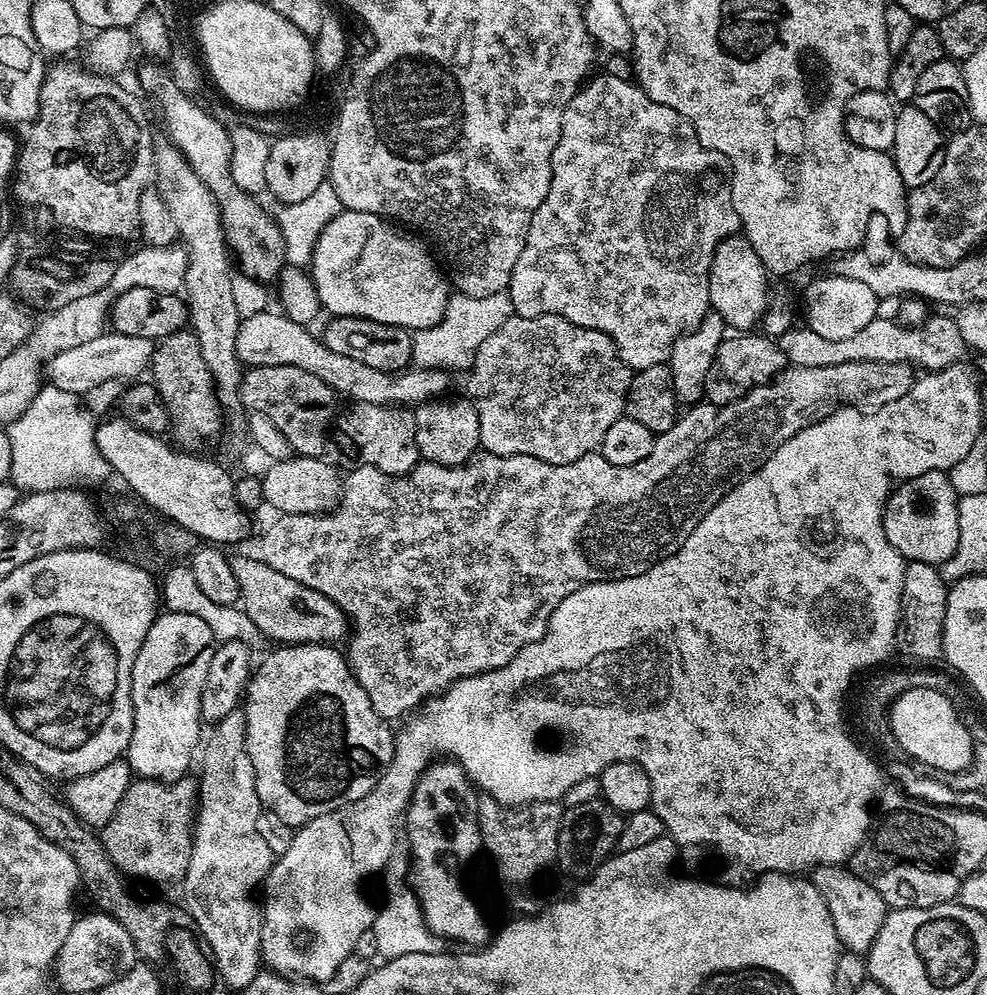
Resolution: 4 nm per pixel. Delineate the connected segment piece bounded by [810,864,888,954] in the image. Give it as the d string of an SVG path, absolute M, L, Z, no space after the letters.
M821 864L810 872L813 886L822 894L839 945L849 952L867 953L887 915L886 901L869 884L844 866Z

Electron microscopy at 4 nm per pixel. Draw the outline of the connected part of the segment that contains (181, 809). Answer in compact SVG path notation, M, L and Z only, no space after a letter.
M191 775L179 780L145 779L144 800L125 798L118 810L104 823L102 839L106 853L126 877L138 876L152 884L183 881L190 866L192 834L198 811L198 784Z

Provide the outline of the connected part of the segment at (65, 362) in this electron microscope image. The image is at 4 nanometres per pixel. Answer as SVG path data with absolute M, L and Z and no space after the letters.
M115 330L100 333L98 337L53 354L46 362L49 383L58 389L76 395L89 392L106 380L126 380L138 375L151 363L155 341L146 336L126 335Z

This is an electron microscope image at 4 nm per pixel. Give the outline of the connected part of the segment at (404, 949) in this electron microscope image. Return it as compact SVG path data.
M398 836L394 842L394 847L390 850L390 858L382 871L384 878L384 906L378 908L373 915L371 931L375 934L375 944L377 953L383 959L401 957L402 954L410 953L436 953L443 951L444 940L428 929L421 914L420 905L416 901L416 893L410 887L406 876L410 874L414 849L410 846L407 836Z

